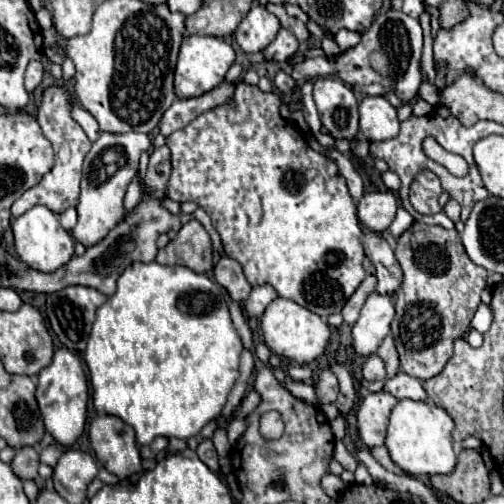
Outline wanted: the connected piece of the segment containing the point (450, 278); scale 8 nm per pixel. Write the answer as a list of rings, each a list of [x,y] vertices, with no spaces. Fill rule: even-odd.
[[[413,223],[399,239],[395,247],[395,257],[403,269],[403,285],[401,291],[395,295],[395,319],[391,323],[391,333],[395,339],[395,347],[399,351],[401,369],[417,377],[421,381],[427,381],[441,373],[445,363],[453,355],[453,341],[463,337],[469,331],[471,319],[481,303],[479,295],[487,287],[487,271],[483,267],[475,267],[467,253],[463,251],[461,237],[455,229],[447,231],[439,225],[425,225],[425,223]]]

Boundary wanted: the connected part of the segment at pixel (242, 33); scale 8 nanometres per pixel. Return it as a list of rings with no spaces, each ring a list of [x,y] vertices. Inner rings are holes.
[[[253,5],[247,17],[235,29],[235,39],[245,53],[263,51],[279,31],[279,19],[271,15],[263,5]]]

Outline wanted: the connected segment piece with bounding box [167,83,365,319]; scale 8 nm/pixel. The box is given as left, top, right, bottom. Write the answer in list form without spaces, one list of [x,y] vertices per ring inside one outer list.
[[[237,83],[235,89],[235,97],[233,97],[233,105],[223,105],[223,107],[215,107],[203,115],[199,115],[195,121],[191,121],[187,127],[171,133],[167,137],[167,147],[171,149],[171,163],[173,163],[173,173],[171,173],[171,183],[169,183],[169,197],[173,201],[195,201],[199,203],[199,207],[203,207],[211,221],[213,227],[217,229],[217,233],[221,235],[221,243],[223,243],[223,251],[225,255],[237,259],[243,265],[245,277],[251,285],[263,285],[269,283],[279,297],[291,299],[295,303],[299,303],[301,307],[307,307],[309,311],[315,311],[317,315],[323,315],[323,319],[327,319],[331,313],[339,313],[343,309],[343,305],[347,303],[347,299],[355,293],[355,289],[359,287],[359,283],[365,279],[365,269],[363,269],[363,245],[361,245],[361,225],[357,219],[357,211],[355,211],[355,203],[347,191],[347,183],[341,177],[337,165],[327,159],[325,155],[313,151],[307,141],[303,139],[303,135],[279,115],[279,105],[281,99],[275,93],[263,93],[253,85],[245,85],[245,83]]]

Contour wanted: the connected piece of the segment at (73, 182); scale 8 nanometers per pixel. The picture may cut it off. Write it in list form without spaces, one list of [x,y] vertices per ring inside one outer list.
[[[49,87],[43,93],[43,101],[39,105],[39,113],[37,113],[37,121],[39,127],[43,131],[43,135],[51,141],[53,151],[55,151],[55,167],[31,189],[27,189],[13,205],[11,205],[11,213],[13,217],[23,215],[27,209],[35,207],[35,205],[45,205],[49,207],[53,213],[61,213],[69,207],[75,207],[79,201],[79,181],[81,181],[81,165],[83,159],[87,155],[87,151],[91,149],[91,141],[85,135],[85,131],[81,129],[81,125],[71,117],[71,105],[69,105],[69,91],[65,87]]]

